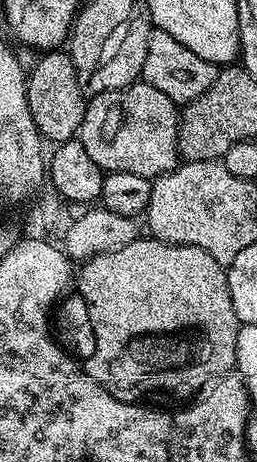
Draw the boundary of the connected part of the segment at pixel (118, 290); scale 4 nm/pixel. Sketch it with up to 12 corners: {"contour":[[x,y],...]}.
{"contour":[[135,238],[78,268],[113,398],[235,367],[224,264]]}

